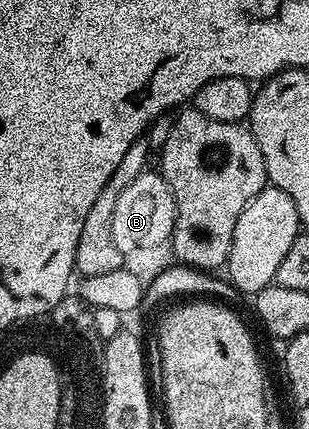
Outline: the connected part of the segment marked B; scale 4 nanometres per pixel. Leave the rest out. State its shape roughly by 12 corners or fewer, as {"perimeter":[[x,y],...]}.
{"perimeter":[[144,170],[113,206],[113,242],[124,254],[166,245],[175,199]]}

